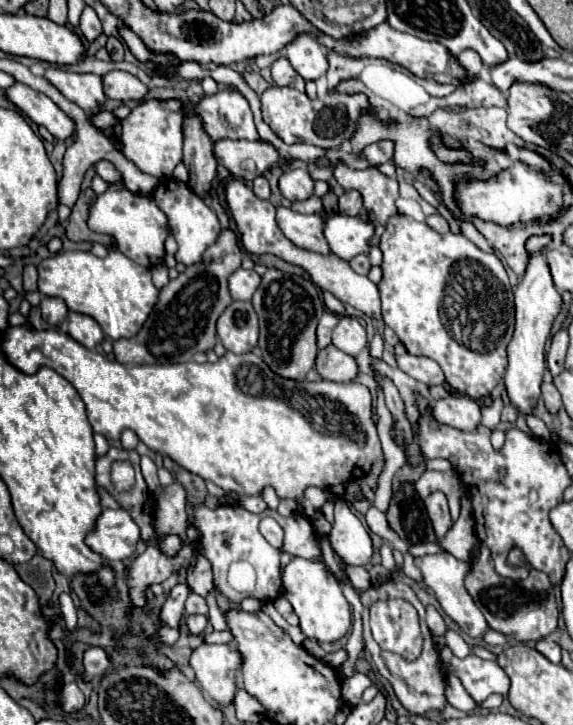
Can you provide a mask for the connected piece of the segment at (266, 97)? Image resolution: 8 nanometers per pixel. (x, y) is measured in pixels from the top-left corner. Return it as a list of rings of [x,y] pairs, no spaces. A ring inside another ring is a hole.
[[[270,86],[262,96],[262,120],[272,128],[272,132],[288,144],[288,136],[294,136],[300,142],[314,144],[320,148],[338,148],[344,140],[348,140],[356,128],[358,116],[368,110],[368,100],[364,94],[346,96],[340,92],[326,94],[322,100],[310,100],[306,94],[294,88]]]

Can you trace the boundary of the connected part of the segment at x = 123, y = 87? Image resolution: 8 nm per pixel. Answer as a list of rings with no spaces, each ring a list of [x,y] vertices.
[[[118,70],[108,72],[104,76],[104,90],[108,98],[124,100],[124,102],[130,102],[130,100],[142,102],[144,96],[148,94],[148,86],[142,84],[136,76],[132,76],[130,72],[118,72]]]

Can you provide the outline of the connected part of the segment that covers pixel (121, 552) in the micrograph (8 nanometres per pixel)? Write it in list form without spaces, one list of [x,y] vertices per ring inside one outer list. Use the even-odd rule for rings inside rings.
[[[106,508],[96,520],[96,528],[86,538],[86,544],[94,552],[114,562],[130,558],[136,550],[138,540],[140,540],[140,530],[132,520],[132,516],[124,508],[118,510]]]

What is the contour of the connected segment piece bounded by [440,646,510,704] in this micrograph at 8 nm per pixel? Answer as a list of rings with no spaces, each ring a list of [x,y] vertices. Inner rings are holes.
[[[448,646],[440,650],[440,660],[446,670],[460,678],[474,702],[480,704],[494,692],[502,696],[508,694],[510,680],[494,660],[482,660],[474,654],[468,654],[466,658],[456,658]]]

